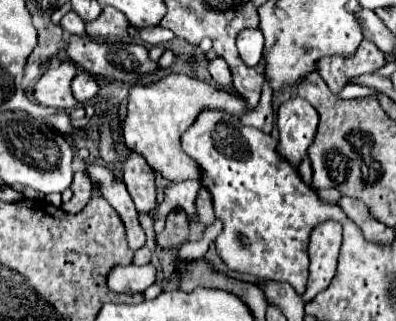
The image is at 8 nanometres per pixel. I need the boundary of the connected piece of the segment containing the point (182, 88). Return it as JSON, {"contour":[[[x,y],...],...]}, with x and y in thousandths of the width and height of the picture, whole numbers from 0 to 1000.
{"contour":[[[424,227],[414,246],[384,265],[338,265],[323,296],[323,352],[308,371],[308,427],[323,464],[354,477],[369,508],[424,564],[505,564],[505,526],[490,495],[480,495],[455,464],[455,421],[480,396],[495,358],[520,340],[571,340],[576,352],[621,346],[621,321],[591,333],[591,296],[576,302],[576,283],[545,277],[505,246],[475,240],[465,227]]]}

